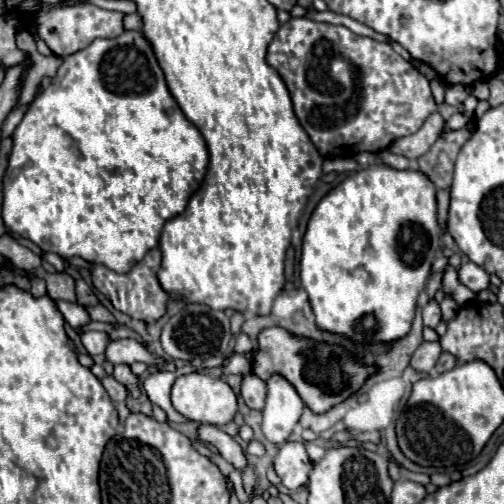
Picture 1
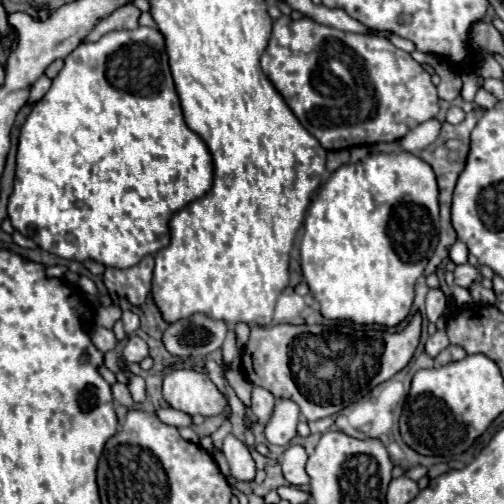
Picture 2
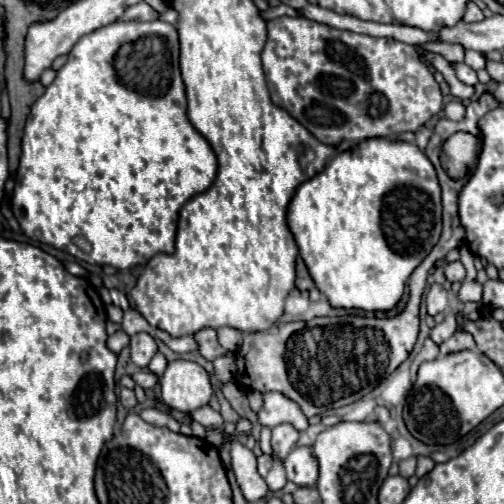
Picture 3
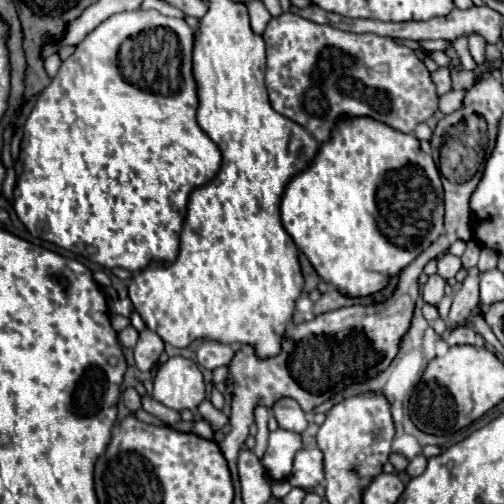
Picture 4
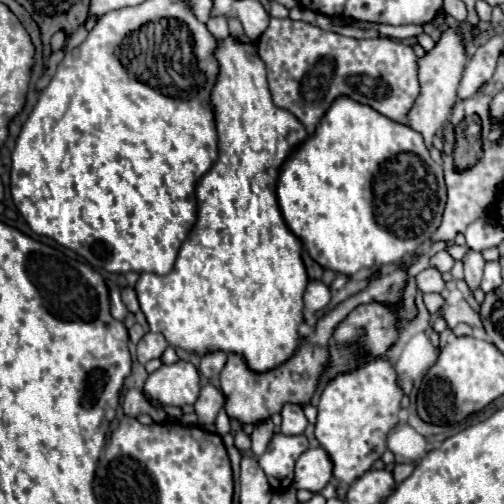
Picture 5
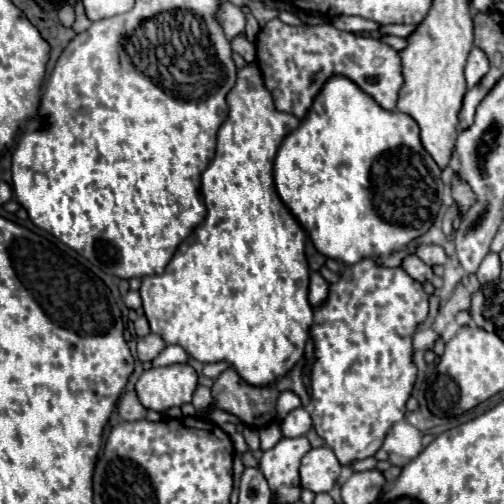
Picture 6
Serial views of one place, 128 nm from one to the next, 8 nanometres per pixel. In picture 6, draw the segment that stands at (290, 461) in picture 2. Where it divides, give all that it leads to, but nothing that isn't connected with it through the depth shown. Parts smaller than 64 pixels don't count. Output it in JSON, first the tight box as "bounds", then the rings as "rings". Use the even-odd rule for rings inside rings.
{"bounds":[300,446,342,492],"rings":[[[326,446],[312,448],[300,464],[300,482],[302,488],[308,488],[312,492],[328,492],[340,474],[342,466],[336,460],[334,452]]]}

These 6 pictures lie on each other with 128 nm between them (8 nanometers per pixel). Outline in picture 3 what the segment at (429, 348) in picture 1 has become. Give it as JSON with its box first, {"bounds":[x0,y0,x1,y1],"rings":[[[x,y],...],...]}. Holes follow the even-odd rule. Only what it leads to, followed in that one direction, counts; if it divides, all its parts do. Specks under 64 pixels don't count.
{"bounds":[430,312,458,344],"rings":[[[450,312],[446,314],[446,320],[442,324],[436,324],[430,332],[430,338],[434,344],[442,344],[444,340],[448,340],[454,332],[456,332],[456,326],[458,326],[458,320],[456,320],[456,312]]]}

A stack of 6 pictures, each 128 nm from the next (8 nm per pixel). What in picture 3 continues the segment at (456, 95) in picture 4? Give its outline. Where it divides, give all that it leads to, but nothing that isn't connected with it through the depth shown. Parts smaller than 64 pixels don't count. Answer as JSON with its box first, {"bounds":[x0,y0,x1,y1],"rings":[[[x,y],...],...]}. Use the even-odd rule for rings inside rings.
{"bounds":[444,100,464,120],"rings":[[[452,100],[452,102],[448,102],[446,106],[444,106],[444,114],[446,114],[446,118],[450,118],[450,120],[462,120],[464,118],[464,106],[462,106],[462,102],[460,100]]]}

